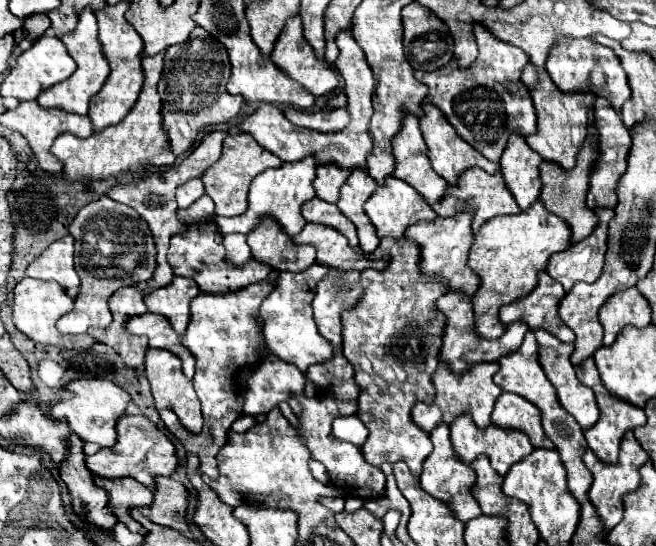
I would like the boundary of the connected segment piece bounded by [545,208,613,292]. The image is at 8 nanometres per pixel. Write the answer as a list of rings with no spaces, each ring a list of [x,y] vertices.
[[[595,208],[593,212],[597,214],[599,222],[591,236],[567,248],[565,252],[553,254],[547,264],[545,272],[553,276],[553,280],[563,284],[565,292],[575,282],[595,282],[601,276],[603,256],[607,250],[607,224],[613,218],[613,210]]]

